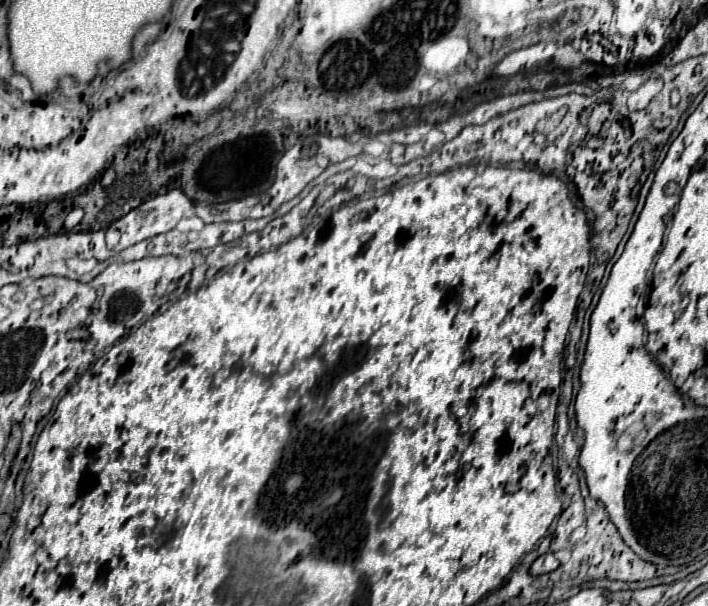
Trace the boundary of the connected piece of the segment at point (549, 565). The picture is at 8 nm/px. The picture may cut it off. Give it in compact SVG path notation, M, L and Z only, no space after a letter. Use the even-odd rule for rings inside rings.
M544 553L544 555L540 555L540 557L532 563L530 573L532 573L532 575L552 573L552 571L556 571L558 567L560 567L560 561L556 559L556 555L554 555L554 553Z

